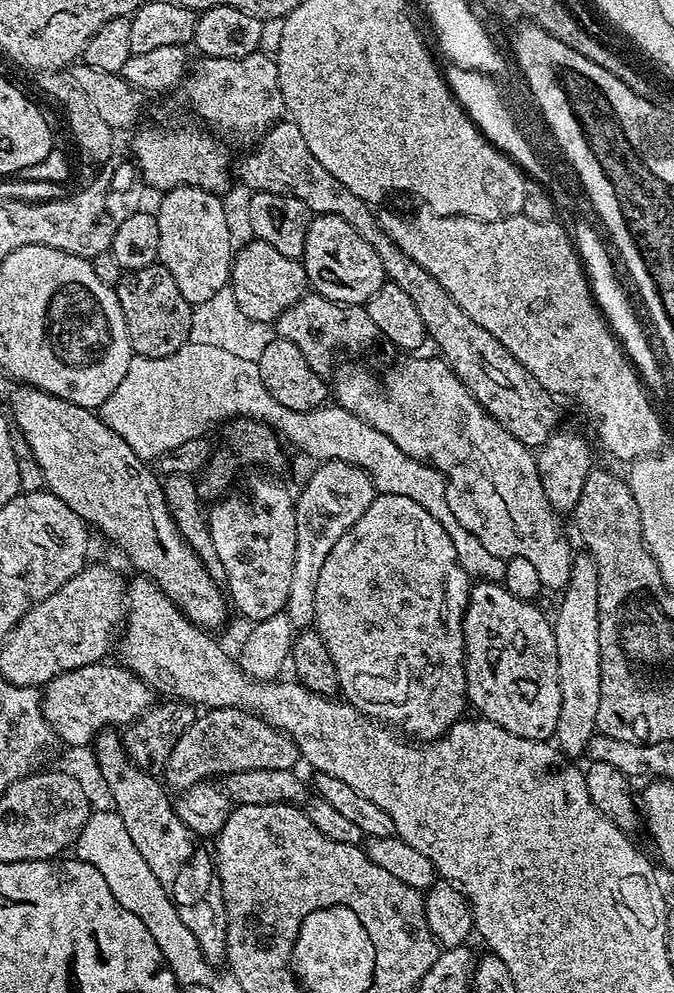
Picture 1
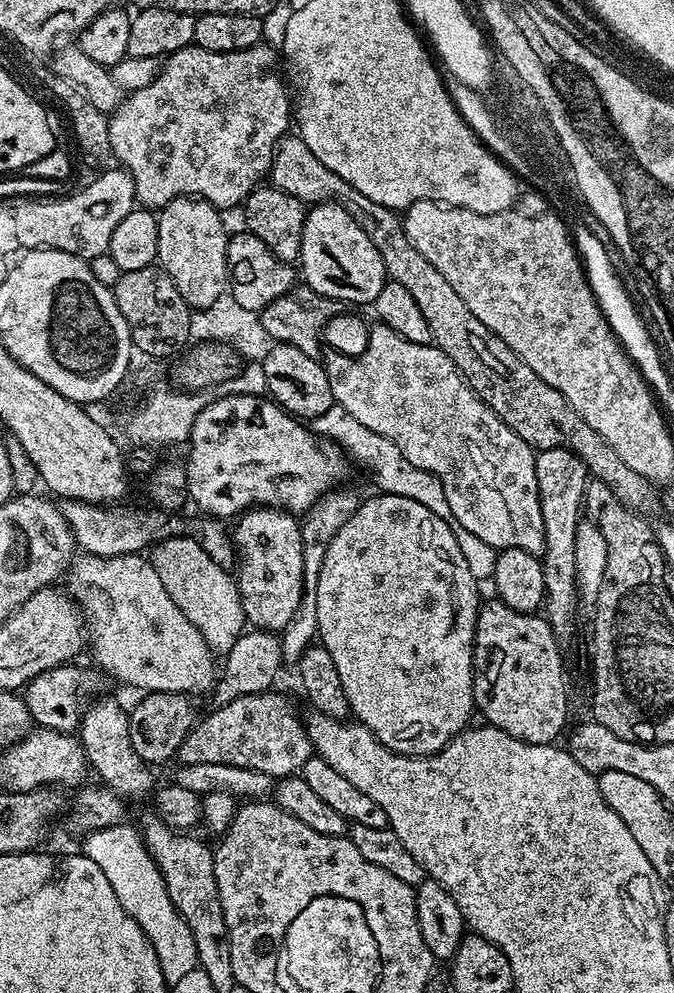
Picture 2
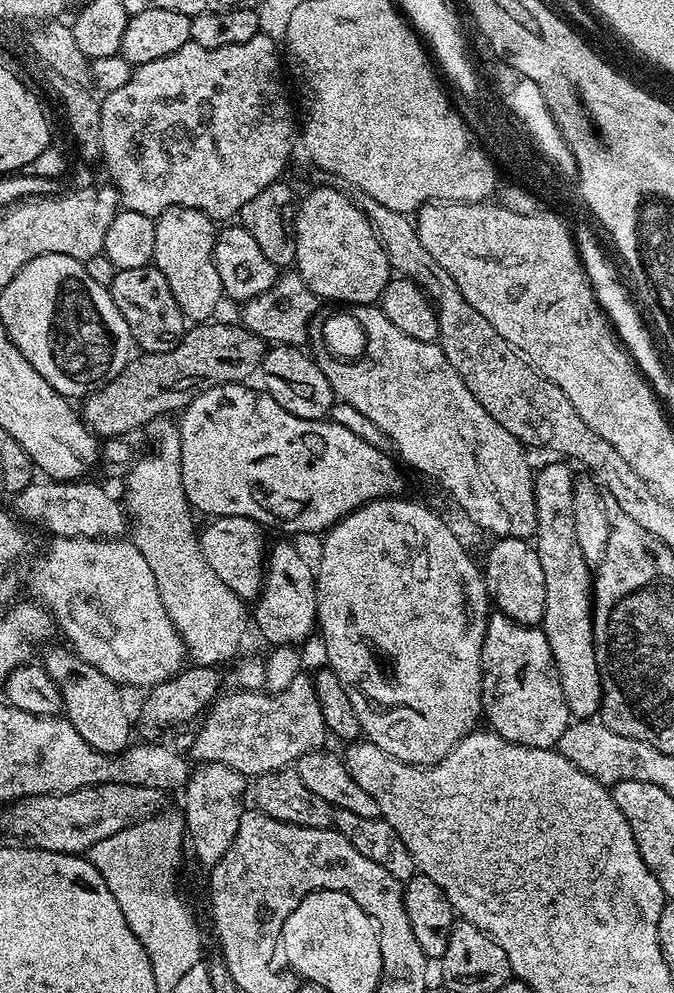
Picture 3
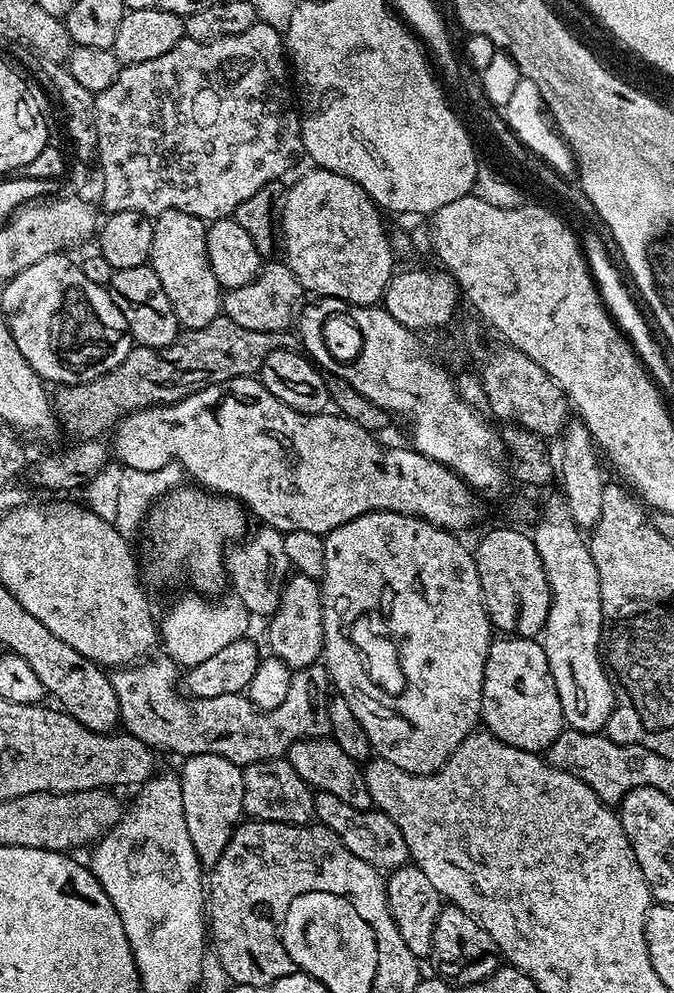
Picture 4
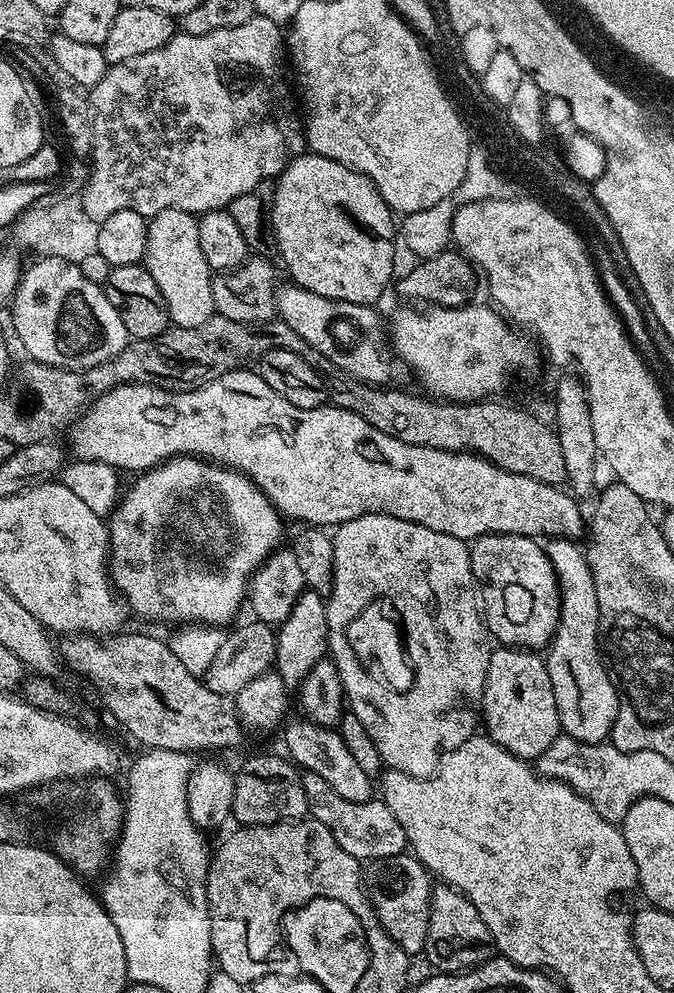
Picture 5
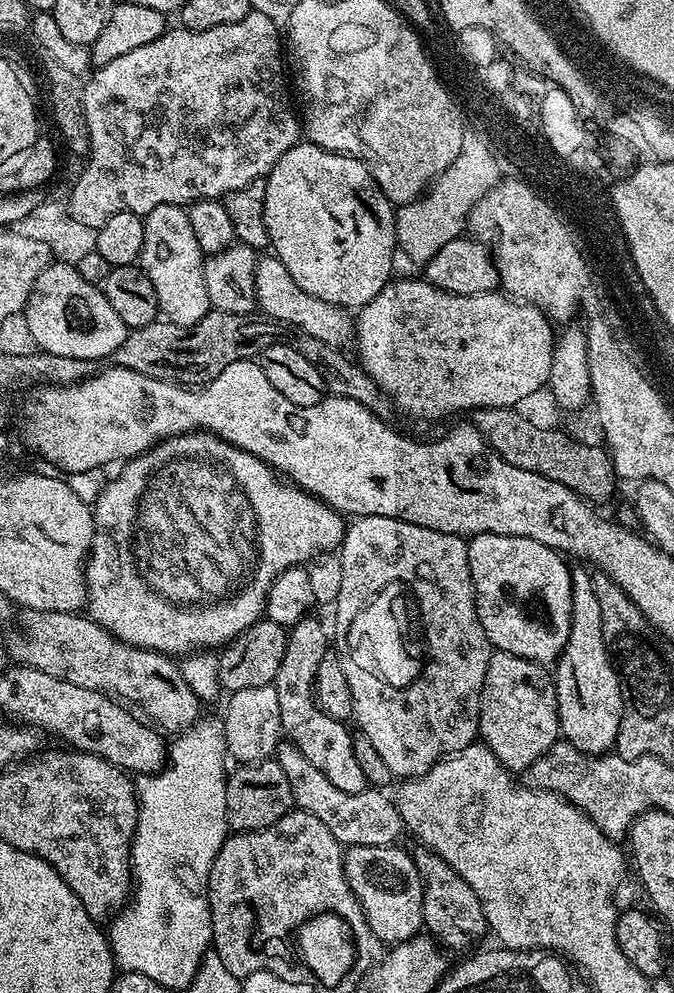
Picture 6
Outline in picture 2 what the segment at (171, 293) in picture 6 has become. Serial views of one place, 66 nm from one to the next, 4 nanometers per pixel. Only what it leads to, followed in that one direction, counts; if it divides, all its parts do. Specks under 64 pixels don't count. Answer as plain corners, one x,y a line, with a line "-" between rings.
176,196
159,209
158,254
159,267
178,286
178,294
195,310
206,308
217,301
218,296
228,291
228,249
229,229
224,229
221,209
198,196

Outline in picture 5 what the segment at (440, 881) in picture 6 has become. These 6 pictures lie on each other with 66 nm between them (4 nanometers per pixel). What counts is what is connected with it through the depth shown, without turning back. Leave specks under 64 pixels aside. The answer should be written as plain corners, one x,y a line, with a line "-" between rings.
443,882
437,883
432,889
432,897
428,903
430,918
428,919
428,943
426,957
440,974
466,972
493,959
494,945
492,935
482,922
482,914
474,910
474,902
466,898
456,888

